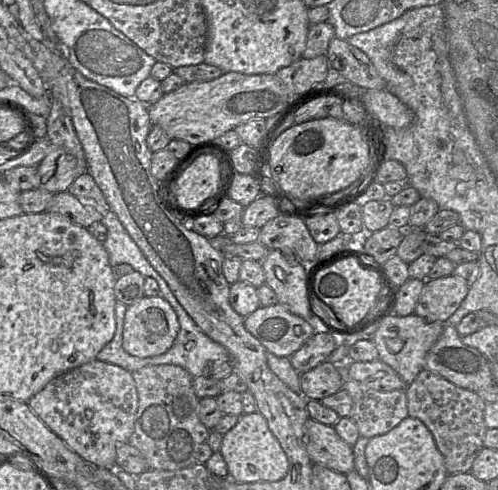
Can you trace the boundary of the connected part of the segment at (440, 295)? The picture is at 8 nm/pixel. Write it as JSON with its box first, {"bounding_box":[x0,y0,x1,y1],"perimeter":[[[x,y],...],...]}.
{"bounding_box":[414,274,469,323],"perimeter":[[[454,274],[425,280],[414,314],[429,322],[446,323],[469,292],[468,282]]]}

